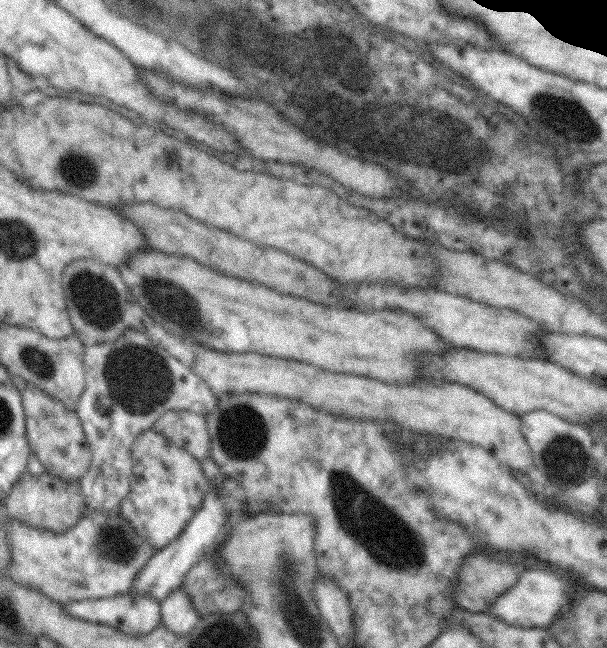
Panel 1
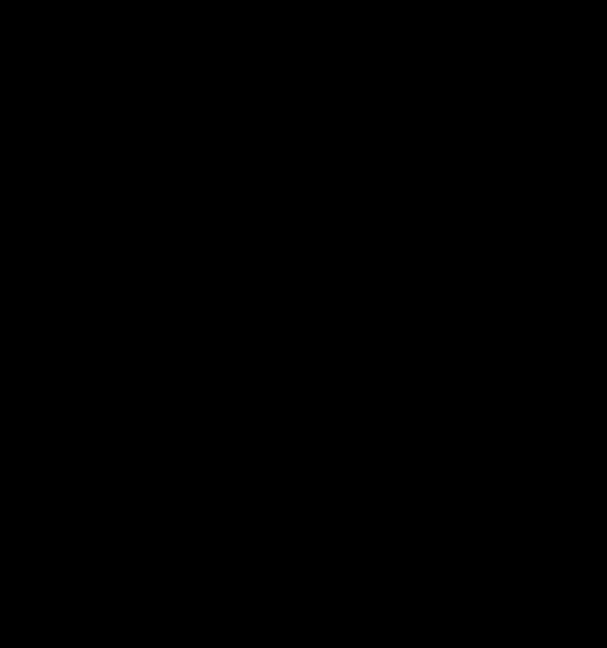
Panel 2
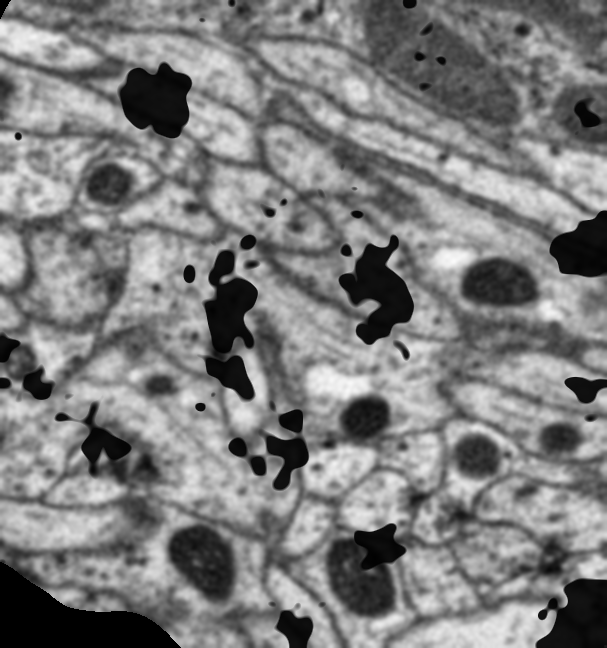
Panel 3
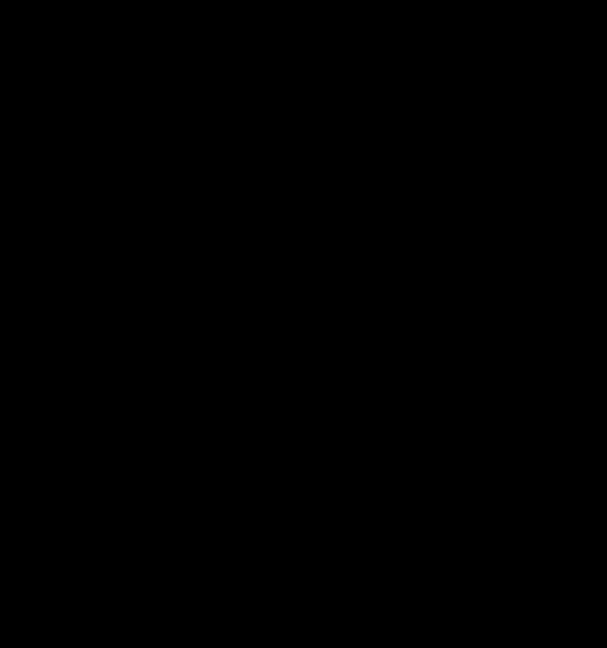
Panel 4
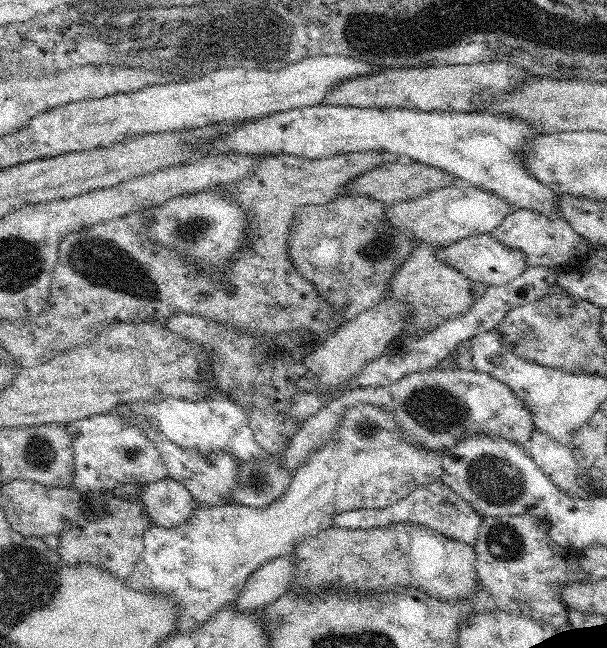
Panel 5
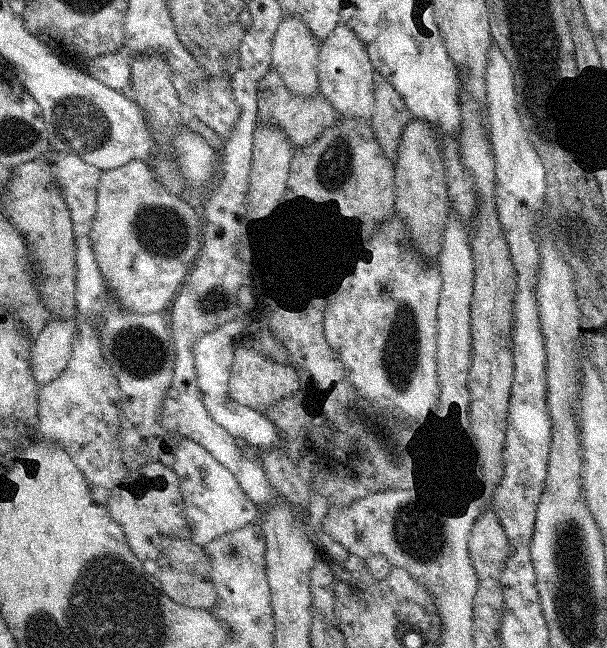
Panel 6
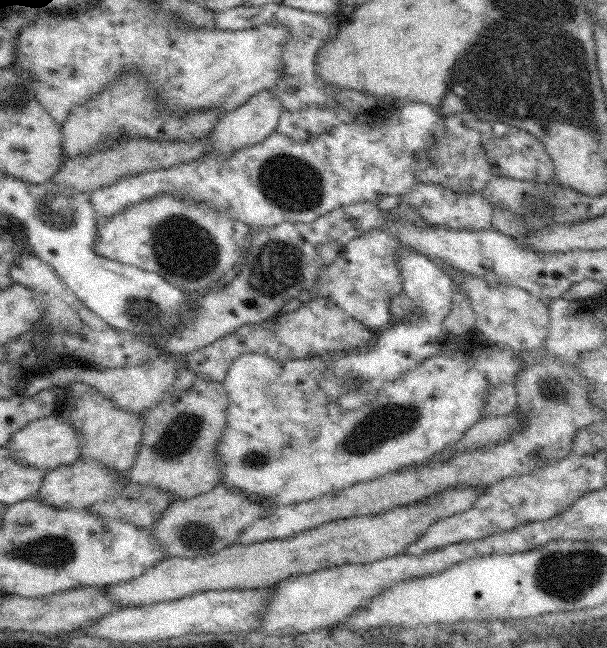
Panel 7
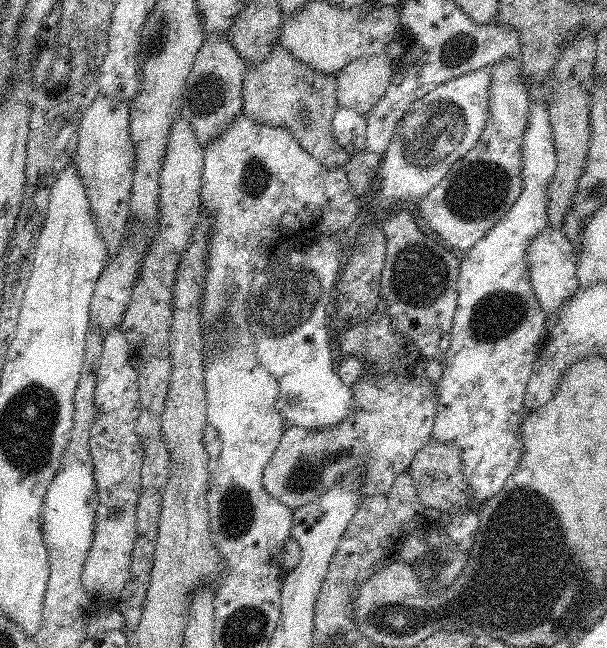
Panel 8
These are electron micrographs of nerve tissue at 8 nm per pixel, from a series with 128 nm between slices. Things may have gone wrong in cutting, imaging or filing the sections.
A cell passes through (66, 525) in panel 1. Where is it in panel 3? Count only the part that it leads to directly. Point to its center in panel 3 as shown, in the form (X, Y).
(435, 587)

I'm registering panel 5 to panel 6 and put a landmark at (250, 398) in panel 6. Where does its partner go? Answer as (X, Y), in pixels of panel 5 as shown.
(185, 389)

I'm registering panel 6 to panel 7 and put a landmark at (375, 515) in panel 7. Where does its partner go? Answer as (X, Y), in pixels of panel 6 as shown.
(480, 318)

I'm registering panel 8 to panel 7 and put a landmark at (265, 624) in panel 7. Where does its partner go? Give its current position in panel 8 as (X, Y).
(98, 126)

